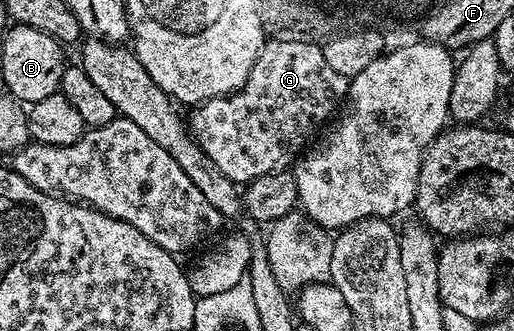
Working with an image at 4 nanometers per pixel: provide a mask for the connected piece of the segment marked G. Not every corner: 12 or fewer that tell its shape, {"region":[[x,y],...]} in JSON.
{"region":[[268,39],[191,110],[222,175],[285,172],[348,94],[319,44]]}

